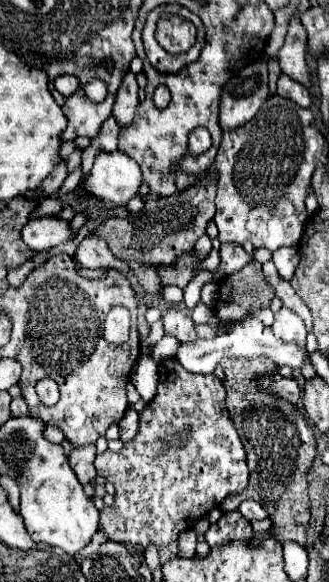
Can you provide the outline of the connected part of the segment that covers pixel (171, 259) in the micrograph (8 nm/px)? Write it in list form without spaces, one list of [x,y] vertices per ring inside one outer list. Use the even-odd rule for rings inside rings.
[[[205,178],[199,186],[189,188],[167,198],[151,198],[145,202],[145,210],[139,214],[129,214],[127,218],[109,218],[101,226],[93,228],[95,236],[103,238],[111,248],[113,256],[127,262],[137,284],[147,294],[161,294],[163,286],[157,276],[157,268],[171,268],[177,258],[193,250],[199,236],[205,234],[207,222],[215,214],[215,180]]]

